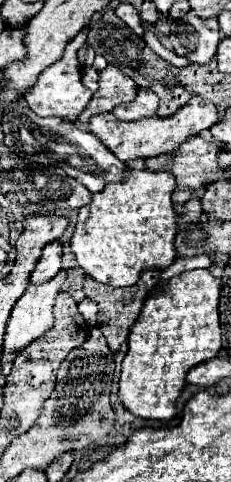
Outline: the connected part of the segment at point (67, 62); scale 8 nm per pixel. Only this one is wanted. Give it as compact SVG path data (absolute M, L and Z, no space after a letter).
M87 29L81 31L69 43L69 47L65 49L65 55L57 63L53 63L53 67L47 67L39 75L35 87L31 91L27 91L25 101L29 103L29 109L35 111L39 117L51 117L51 115L55 115L55 117L63 117L63 119L75 121L81 115L81 111L89 105L89 101L93 97L93 91L83 85L83 81L81 81L81 65L77 61L77 51L85 45L85 39L87 39Z

